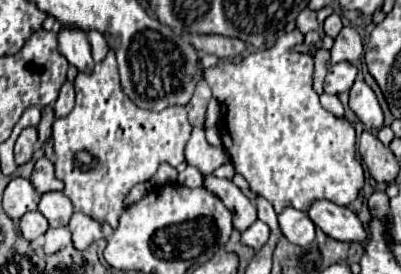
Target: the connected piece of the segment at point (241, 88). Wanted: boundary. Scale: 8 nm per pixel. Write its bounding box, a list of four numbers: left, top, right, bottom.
[205,28,365,212]

